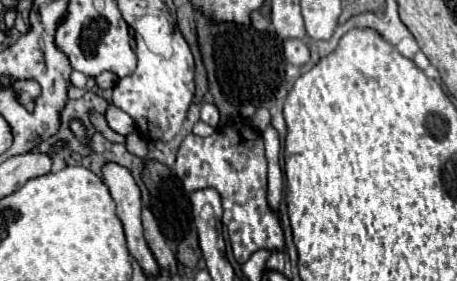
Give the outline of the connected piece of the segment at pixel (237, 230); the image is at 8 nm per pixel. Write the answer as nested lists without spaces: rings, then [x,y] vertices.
[[[243,121],[231,125],[229,129],[225,129],[225,133],[215,131],[211,137],[205,137],[205,139],[197,137],[197,135],[187,135],[177,151],[175,175],[183,181],[185,191],[195,191],[195,189],[205,189],[205,187],[213,187],[219,191],[221,201],[223,201],[223,223],[227,225],[229,241],[231,241],[237,263],[245,263],[249,259],[249,255],[261,247],[265,247],[269,251],[285,247],[279,217],[277,217],[277,213],[273,213],[269,209],[267,199],[265,199],[265,195],[267,195],[267,161],[265,161],[265,153],[263,153],[263,139],[255,129],[251,129]]]

